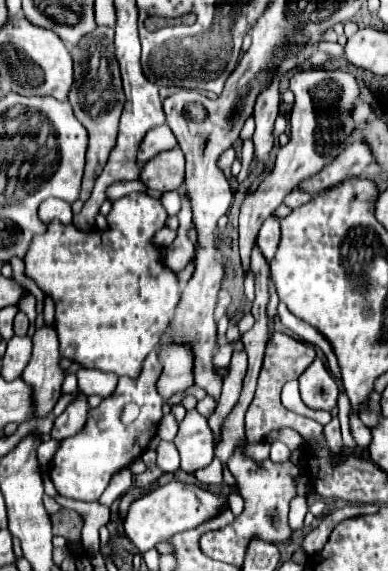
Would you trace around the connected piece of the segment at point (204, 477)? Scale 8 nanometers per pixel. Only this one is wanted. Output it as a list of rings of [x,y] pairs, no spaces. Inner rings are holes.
[[[214,459],[208,467],[196,471],[194,475],[202,485],[222,485],[222,465],[218,459]]]

